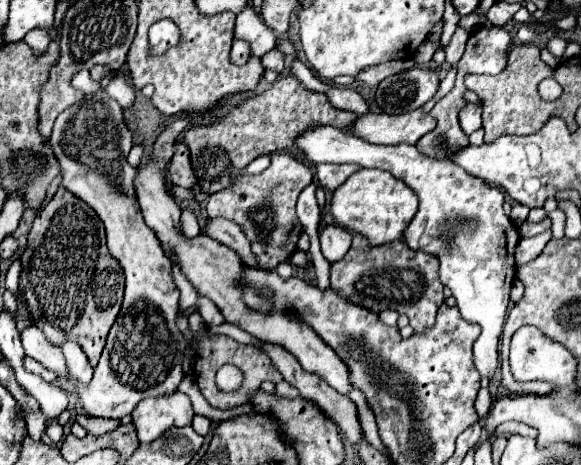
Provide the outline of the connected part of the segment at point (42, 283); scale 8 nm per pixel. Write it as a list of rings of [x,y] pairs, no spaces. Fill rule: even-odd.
[[[58,188],[54,198],[38,212],[34,218],[32,230],[28,234],[28,246],[22,254],[22,272],[20,272],[20,292],[24,294],[36,326],[44,332],[44,336],[54,344],[60,346],[66,340],[78,340],[82,346],[84,354],[88,356],[90,364],[96,366],[98,358],[102,354],[102,348],[106,344],[108,330],[112,328],[122,296],[124,296],[124,272],[118,266],[118,260],[110,256],[106,248],[106,234],[104,234],[104,224],[92,212],[92,208],[76,198],[72,192],[66,188]]]

